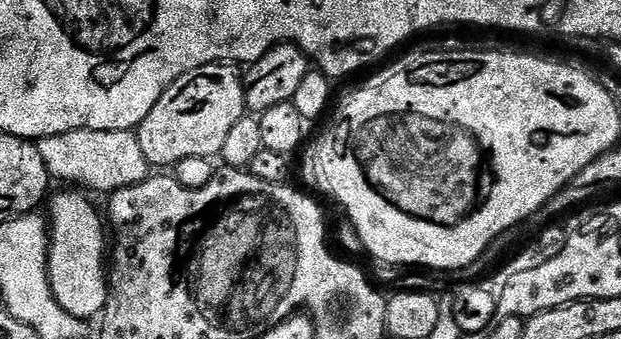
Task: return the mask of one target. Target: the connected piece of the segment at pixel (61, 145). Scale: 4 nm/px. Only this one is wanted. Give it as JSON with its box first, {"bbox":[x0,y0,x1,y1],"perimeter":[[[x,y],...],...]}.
{"bbox":[37,129,152,191],"perimeter":[[[77,129],[43,137],[37,142],[37,146],[40,155],[44,155],[44,163],[51,175],[56,175],[57,180],[59,177],[60,180],[66,181],[62,183],[69,183],[86,191],[123,189],[145,181],[152,169],[144,159],[144,151],[140,151],[137,136],[130,131]]]}

